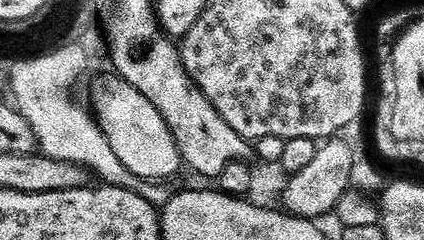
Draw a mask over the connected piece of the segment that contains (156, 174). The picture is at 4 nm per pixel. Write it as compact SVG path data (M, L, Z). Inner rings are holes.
M119 76L111 77L100 78L93 84L90 110L115 155L134 176L147 183L164 184L177 173L176 178L182 170L182 159L170 128L166 128L166 120L162 120L158 108L154 108L138 88Z

